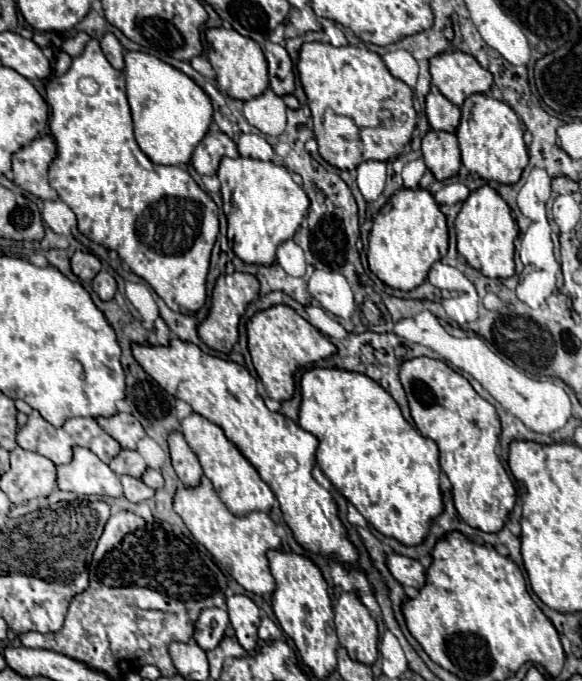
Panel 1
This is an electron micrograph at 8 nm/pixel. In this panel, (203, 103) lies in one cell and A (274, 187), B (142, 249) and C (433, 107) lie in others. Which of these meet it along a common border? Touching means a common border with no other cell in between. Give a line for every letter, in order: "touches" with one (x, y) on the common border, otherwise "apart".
A: apart
B: touches (133, 131)
C: apart

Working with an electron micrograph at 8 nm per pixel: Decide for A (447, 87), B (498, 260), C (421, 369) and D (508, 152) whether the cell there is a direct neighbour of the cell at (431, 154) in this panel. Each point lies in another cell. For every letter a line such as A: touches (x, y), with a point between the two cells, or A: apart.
A: apart
B: apart
C: apart
D: touches (459, 148)

